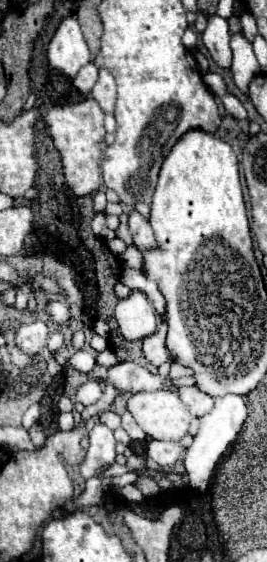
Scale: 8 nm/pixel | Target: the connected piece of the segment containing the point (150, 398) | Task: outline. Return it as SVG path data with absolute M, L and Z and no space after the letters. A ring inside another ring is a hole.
M172 391L130 395L128 411L148 437L162 441L180 441L192 421L190 411Z

